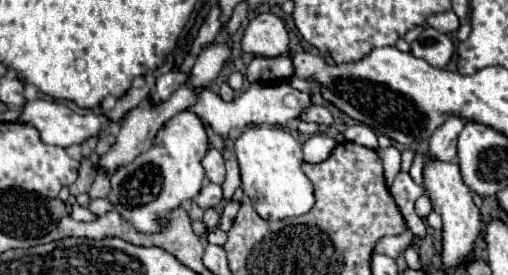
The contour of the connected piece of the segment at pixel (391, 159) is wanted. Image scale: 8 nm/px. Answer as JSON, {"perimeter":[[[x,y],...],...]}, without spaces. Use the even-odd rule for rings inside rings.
{"perimeter":[[[379,147],[377,153],[379,153],[381,161],[383,161],[385,183],[387,183],[387,187],[391,187],[393,181],[395,181],[395,177],[397,177],[397,173],[401,171],[401,153],[399,153],[399,149],[395,149],[395,147],[387,147],[387,149],[381,149],[381,147]]]}

